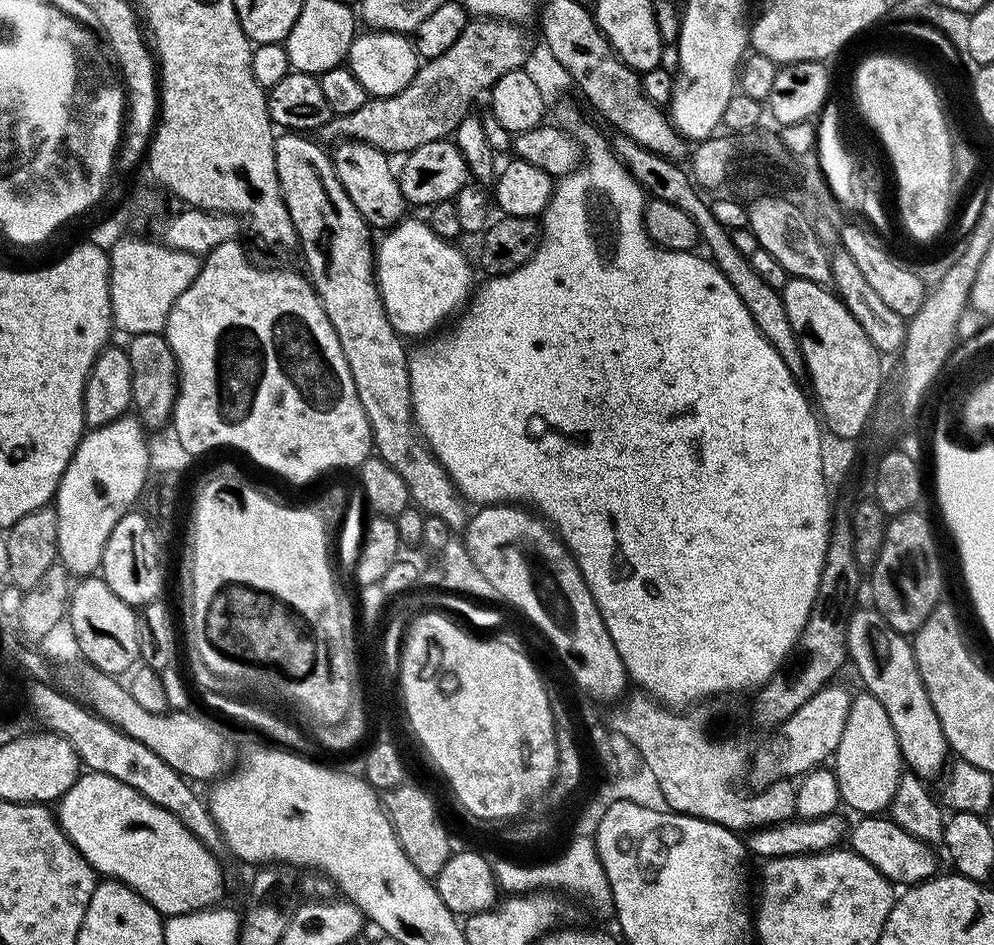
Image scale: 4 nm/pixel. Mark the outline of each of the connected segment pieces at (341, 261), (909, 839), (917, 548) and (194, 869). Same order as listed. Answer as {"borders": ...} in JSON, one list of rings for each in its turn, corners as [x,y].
{"borders":[[[[285,131],[277,135],[274,166],[278,170],[280,193],[286,202],[286,210],[290,210],[290,222],[294,222],[294,230],[300,239],[299,251],[304,251],[304,264],[308,267],[306,275],[312,289],[320,297],[320,305],[322,310],[326,310],[326,318],[330,318],[330,326],[334,326],[334,334],[338,334],[338,342],[342,342],[342,354],[346,354],[346,366],[350,366],[350,378],[354,378],[358,402],[362,402],[362,410],[366,410],[375,455],[398,470],[402,482],[406,482],[411,503],[421,512],[434,518],[442,518],[449,530],[463,529],[470,519],[469,505],[460,495],[455,482],[448,477],[448,472],[442,467],[438,457],[428,449],[424,437],[416,431],[412,419],[409,349],[404,348],[405,341],[394,330],[382,302],[380,283],[376,281],[376,253],[370,225],[364,221],[362,214],[358,214],[346,190],[342,190],[342,182],[338,182],[331,155],[327,151],[323,152],[312,139],[311,135],[299,132]]],[[[864,814],[859,817],[857,824],[850,828],[850,847],[866,862],[873,864],[879,872],[892,881],[896,886],[911,886],[921,884],[923,880],[931,880],[937,875],[936,851],[931,844],[914,838],[914,834],[906,834],[902,826],[898,826],[884,814]]],[[[920,510],[903,512],[887,521],[885,541],[877,562],[870,569],[872,600],[880,617],[895,632],[914,634],[941,603],[944,592],[944,568],[936,553],[936,536],[932,524]]],[[[89,770],[77,776],[74,786],[58,801],[58,819],[60,829],[101,877],[119,880],[127,888],[133,888],[165,918],[201,912],[223,901],[220,899],[224,896],[224,872],[216,861],[219,860],[217,853],[208,849],[174,813],[155,805],[114,777]]]]}

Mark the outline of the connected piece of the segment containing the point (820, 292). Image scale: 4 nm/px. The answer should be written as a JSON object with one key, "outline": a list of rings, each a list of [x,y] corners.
{"outline":[[[792,278],[782,289],[782,295],[790,326],[804,356],[807,379],[812,379],[812,388],[816,391],[814,404],[823,427],[839,437],[860,438],[882,396],[880,351],[871,344],[866,331],[835,291],[812,281]]]}

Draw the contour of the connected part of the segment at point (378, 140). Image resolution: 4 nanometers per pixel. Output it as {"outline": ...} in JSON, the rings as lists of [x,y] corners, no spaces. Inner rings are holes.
{"outline":[[[495,18],[469,19],[466,30],[458,34],[458,42],[446,50],[446,54],[438,54],[438,58],[424,60],[416,69],[416,76],[401,92],[393,96],[369,98],[354,114],[333,116],[322,129],[322,135],[331,142],[345,140],[361,140],[378,150],[389,154],[407,154],[418,146],[426,146],[426,142],[447,140],[455,133],[464,116],[469,115],[472,99],[480,91],[491,89],[492,85],[502,78],[502,74],[521,71],[528,60],[528,36],[521,25],[516,22],[497,20]]]}

